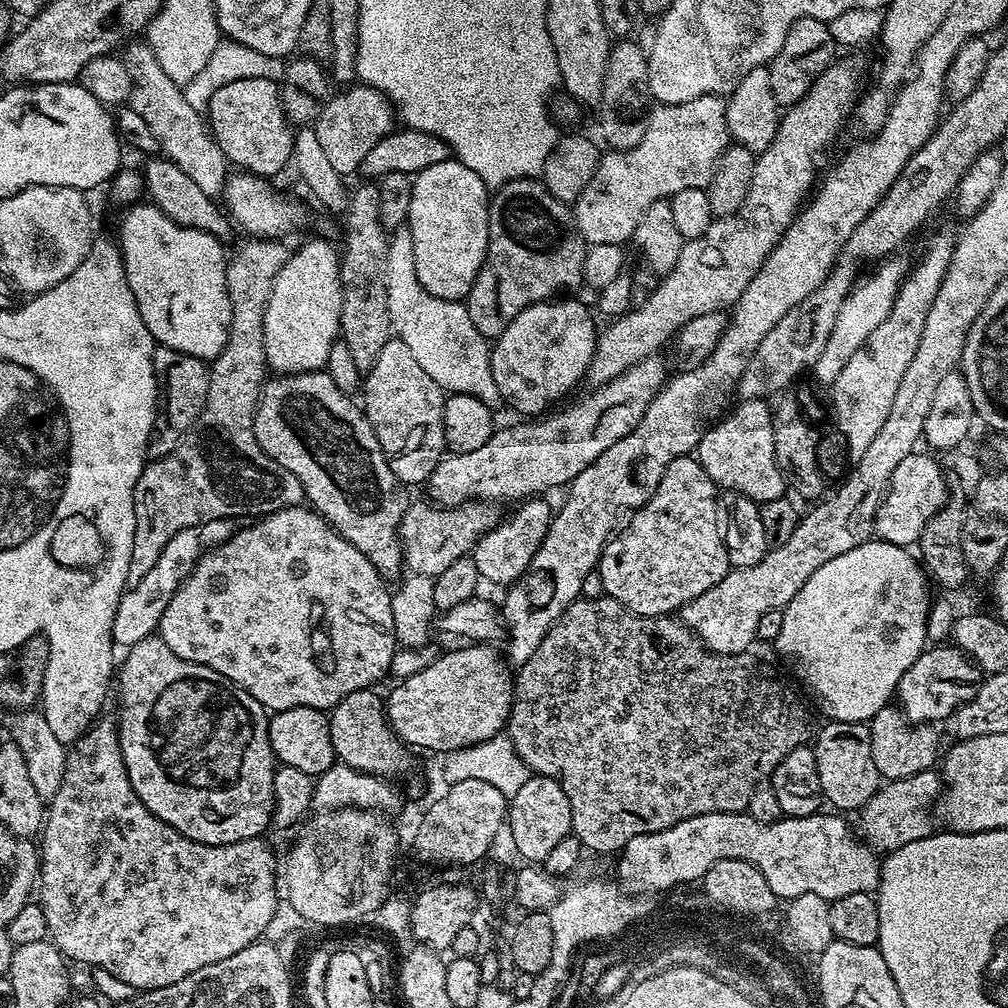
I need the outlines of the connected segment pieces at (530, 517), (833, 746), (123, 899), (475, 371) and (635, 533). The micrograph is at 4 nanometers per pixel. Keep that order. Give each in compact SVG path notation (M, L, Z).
M528 498L518 508L520 509L509 520L508 517L501 519L472 549L470 557L477 566L481 581L489 580L492 584L511 586L527 573L534 554L538 554L538 546L542 546L550 530L554 508L551 508L544 498Z
M828 720L825 725L814 736L818 779L822 781L824 799L841 813L855 813L864 808L866 802L870 802L870 798L874 798L874 794L882 787L882 777L878 766L874 766L874 754L870 750L871 727L867 723L837 720Z
M97 719L84 737L71 745L62 786L47 805L44 841L38 844L38 902L46 914L48 935L65 958L88 964L89 969L105 968L131 988L152 992L182 982L186 974L194 974L202 966L238 954L267 933L278 907L278 864L276 868L276 856L267 839L210 846L186 838L150 814L130 786L117 721L104 719Z
M406 226L393 229L389 237L386 262L386 302L390 306L393 333L402 342L406 342L406 346L410 346L414 359L422 365L422 370L426 370L426 374L430 374L430 378L434 378L434 382L438 382L438 386L443 388L445 393L470 394L474 400L481 400L487 408L491 409L495 409L501 403L498 382L494 382L492 373L489 341L482 334L478 334L478 330L474 330L474 322L470 322L470 314L460 312L461 301L438 298L430 294L430 290L422 286L422 282L418 282L418 274L414 270L413 236Z
M686 455L670 462L650 502L627 517L626 523L609 539L600 555L598 571L605 593L639 616L666 616L698 598L698 594L706 594L710 586L722 582L730 565L727 547L718 530L718 508L718 485L706 470L702 470L699 459Z

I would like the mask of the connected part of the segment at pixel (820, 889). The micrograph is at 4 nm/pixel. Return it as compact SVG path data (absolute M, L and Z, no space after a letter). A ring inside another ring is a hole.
M747 811L698 814L661 832L630 838L618 856L623 861L620 872L623 872L623 878L631 888L661 888L665 884L703 881L706 870L714 866L714 862L741 860L758 869L762 878L766 878L766 886L770 886L770 890L774 890L777 898L784 902L802 894L818 894L818 898L831 902L846 898L846 894L875 893L880 887L881 857L857 835L853 825L851 828L844 821L847 819L843 815L824 815L784 816L778 822L767 824L758 822L758 818L748 815Z

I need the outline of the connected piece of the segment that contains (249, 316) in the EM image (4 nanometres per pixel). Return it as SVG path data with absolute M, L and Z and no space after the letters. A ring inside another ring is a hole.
M244 238L236 253L227 257L226 286L230 298L230 330L226 346L211 361L208 369L208 393L206 402L193 422L192 429L176 444L170 454L145 463L134 490L134 550L128 571L129 585L136 585L153 569L170 538L180 530L208 523L212 519L268 516L282 508L300 506L306 497L302 482L282 466L274 462L267 452L258 446L258 438L252 429L256 404L260 401L260 390L266 379L264 354L264 308L270 298L272 280L278 278L282 266L288 261L290 248L279 239Z

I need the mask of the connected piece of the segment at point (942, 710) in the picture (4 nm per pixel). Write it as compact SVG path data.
M932 646L921 652L920 657L902 674L896 688L898 707L913 724L947 721L952 713L978 694L982 683L980 667L955 646Z

